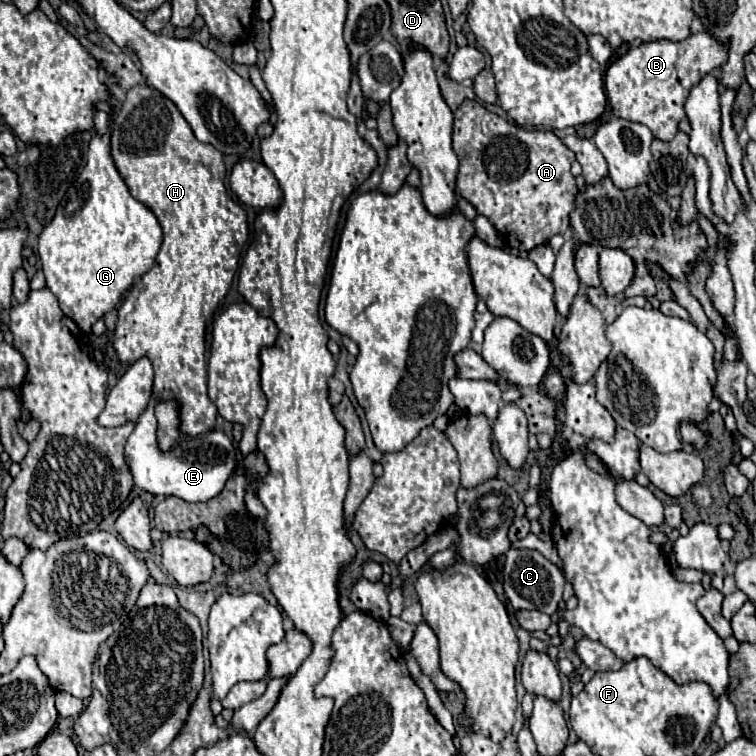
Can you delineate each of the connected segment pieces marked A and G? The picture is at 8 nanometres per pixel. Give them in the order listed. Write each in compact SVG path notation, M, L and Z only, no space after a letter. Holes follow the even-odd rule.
M464 99L454 111L452 133L454 151L460 159L456 189L498 229L512 249L530 251L548 243L552 235L564 235L570 227L570 213L574 211L574 197L578 193L574 175L570 173L574 153L552 131L526 129L526 149L518 155L522 145L516 133L518 127L514 123L488 113L478 101ZM502 145L508 145L510 151L502 151ZM508 163L516 171L504 171Z
M96 135L90 143L88 151L88 163L76 183L66 191L64 199L60 201L54 219L44 227L38 243L38 257L42 263L42 271L46 277L46 287L58 295L60 309L82 329L90 331L92 325L110 309L116 307L116 303L122 299L122 295L128 291L128 287L134 283L136 277L142 277L156 261L158 249L162 245L162 227L158 225L158 219L146 205L136 201L126 183L122 181L120 173L114 167L114 161L110 157L110 139L106 135Z

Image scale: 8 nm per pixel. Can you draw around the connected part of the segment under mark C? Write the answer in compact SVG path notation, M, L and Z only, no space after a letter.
M510 547L506 553L506 563L502 571L502 585L504 593L514 609L538 609L546 615L556 613L558 603L562 599L564 589L564 575L562 571L550 563L540 551L536 549L516 549Z

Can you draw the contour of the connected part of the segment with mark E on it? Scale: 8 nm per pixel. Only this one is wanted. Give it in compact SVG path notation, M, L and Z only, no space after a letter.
M152 393L146 411L138 417L136 427L124 447L124 459L130 467L134 487L144 489L152 495L176 495L184 501L208 501L216 497L236 465L236 451L230 439L222 431L210 431L194 439L184 439L180 443L180 449L170 449L170 453L162 453L156 443L156 403L156 396Z

